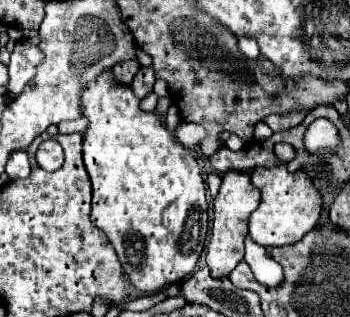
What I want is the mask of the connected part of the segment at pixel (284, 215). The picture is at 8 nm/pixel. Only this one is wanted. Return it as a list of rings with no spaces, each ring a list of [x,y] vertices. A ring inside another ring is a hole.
[[[278,164],[274,168],[254,168],[250,178],[254,188],[262,192],[260,206],[248,218],[248,234],[256,244],[264,248],[288,246],[302,240],[302,236],[316,226],[322,210],[322,196],[314,188],[310,176],[304,176],[304,172],[292,174],[286,164]]]

